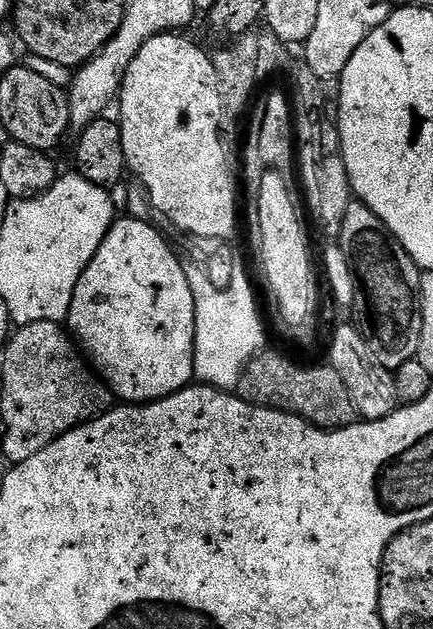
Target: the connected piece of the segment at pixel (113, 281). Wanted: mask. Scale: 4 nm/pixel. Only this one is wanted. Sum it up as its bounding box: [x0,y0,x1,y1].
[67,215,195,403]

